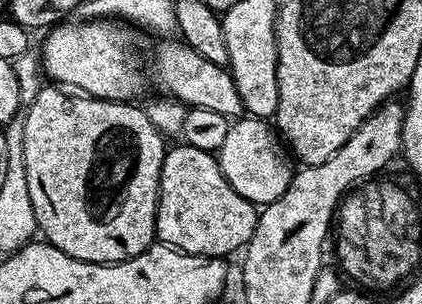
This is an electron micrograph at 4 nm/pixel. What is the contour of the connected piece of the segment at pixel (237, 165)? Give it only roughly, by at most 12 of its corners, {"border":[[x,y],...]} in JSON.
{"border":[[250,116],[228,127],[217,157],[256,206],[281,196],[295,171],[278,131]]}

